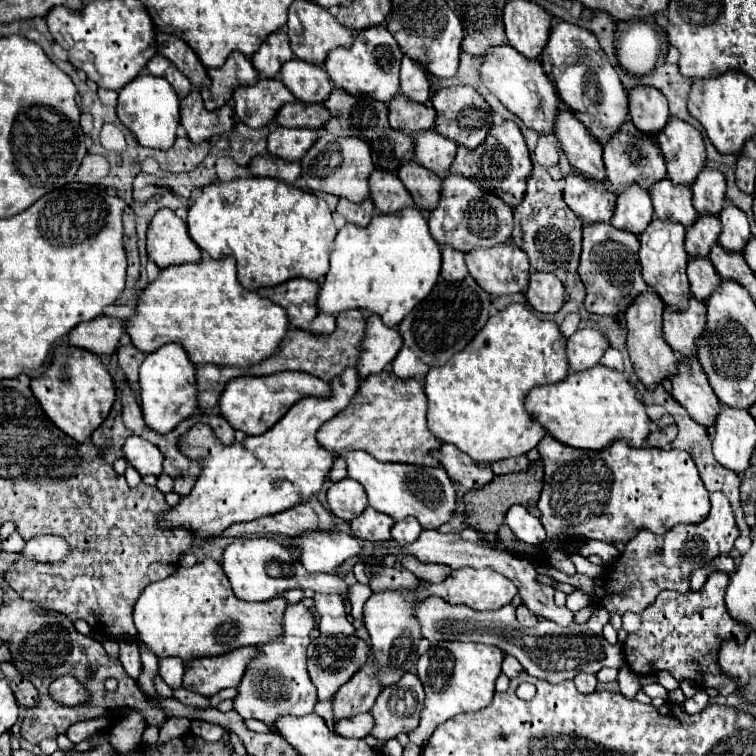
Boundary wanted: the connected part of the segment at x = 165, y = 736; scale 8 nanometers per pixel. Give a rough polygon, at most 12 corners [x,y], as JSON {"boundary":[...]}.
{"boundary":[[170,717],[159,730],[157,748],[190,730],[186,717]]}

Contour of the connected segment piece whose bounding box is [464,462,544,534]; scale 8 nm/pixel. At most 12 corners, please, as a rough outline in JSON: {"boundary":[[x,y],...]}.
{"boundary":[[530,468],[472,490],[466,522],[498,532],[514,504],[536,506],[540,476]]}

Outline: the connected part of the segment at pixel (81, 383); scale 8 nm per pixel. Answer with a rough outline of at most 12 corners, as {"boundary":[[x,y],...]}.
{"boundary":[[68,344],[30,388],[86,442],[116,400],[100,356]]}

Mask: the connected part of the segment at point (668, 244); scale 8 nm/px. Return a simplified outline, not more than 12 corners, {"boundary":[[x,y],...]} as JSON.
{"boundary":[[654,218],[640,240],[642,276],[664,306],[686,310],[682,224]]}

